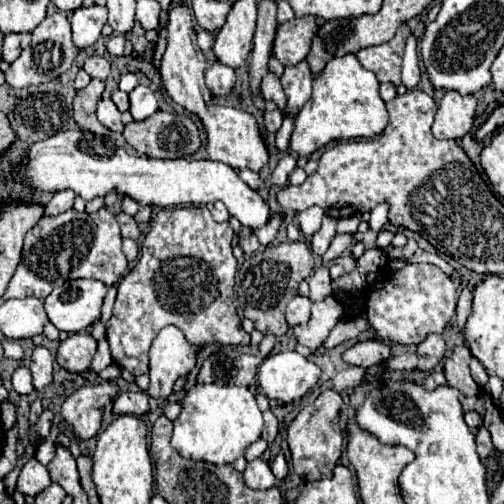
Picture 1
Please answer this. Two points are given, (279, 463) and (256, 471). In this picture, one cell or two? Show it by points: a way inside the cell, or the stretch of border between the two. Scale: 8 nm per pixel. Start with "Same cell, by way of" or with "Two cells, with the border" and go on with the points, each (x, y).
Two cells, with the border (270, 461), (272, 473), (274, 474), (274, 477), (276, 477), (277, 482), (279, 484)

